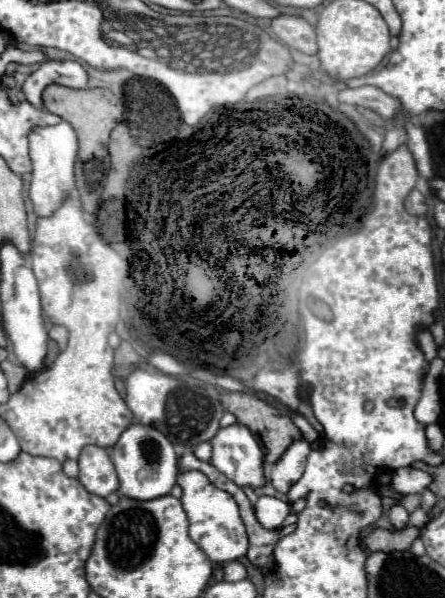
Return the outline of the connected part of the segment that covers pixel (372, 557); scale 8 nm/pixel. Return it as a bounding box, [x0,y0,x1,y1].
[366,551,386,577]

